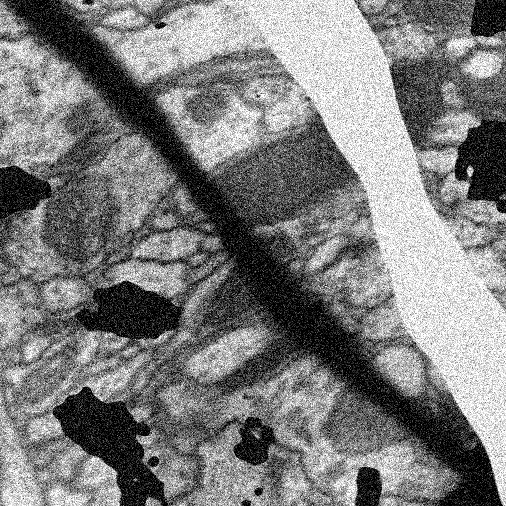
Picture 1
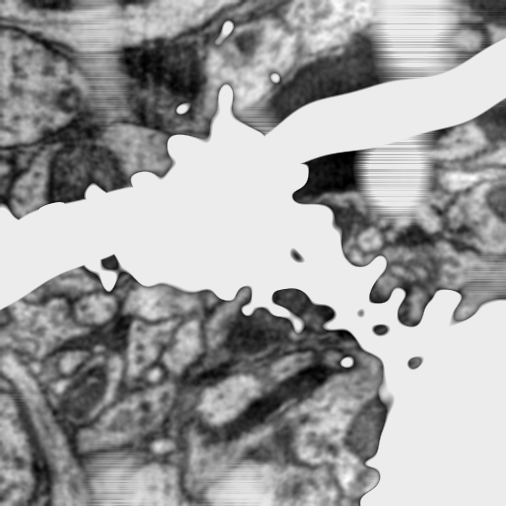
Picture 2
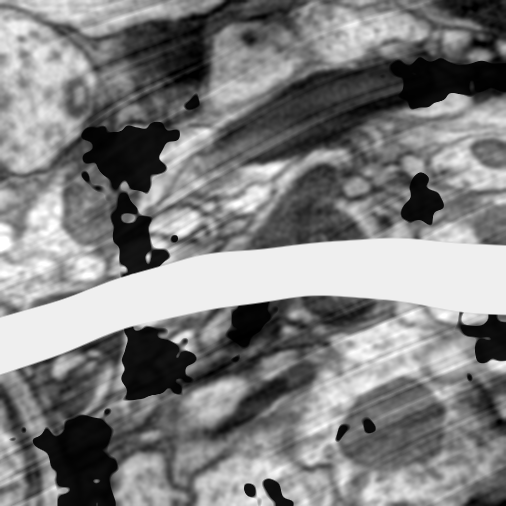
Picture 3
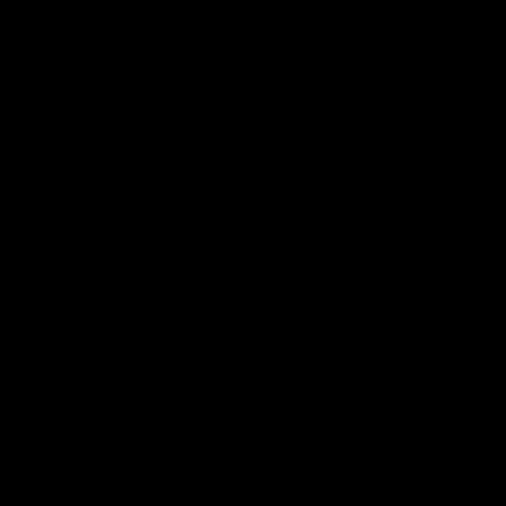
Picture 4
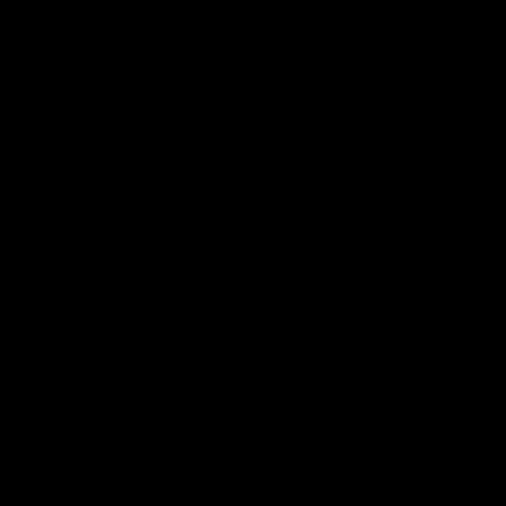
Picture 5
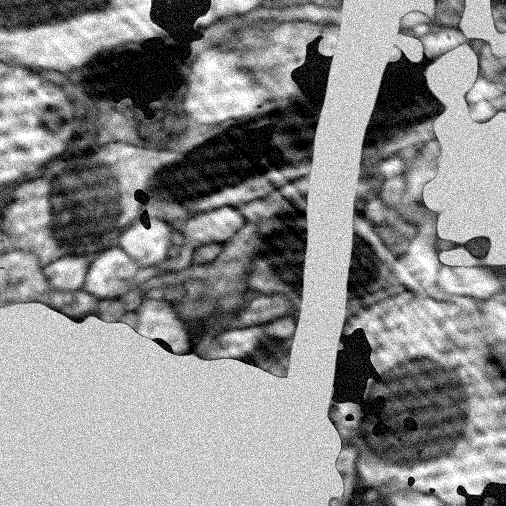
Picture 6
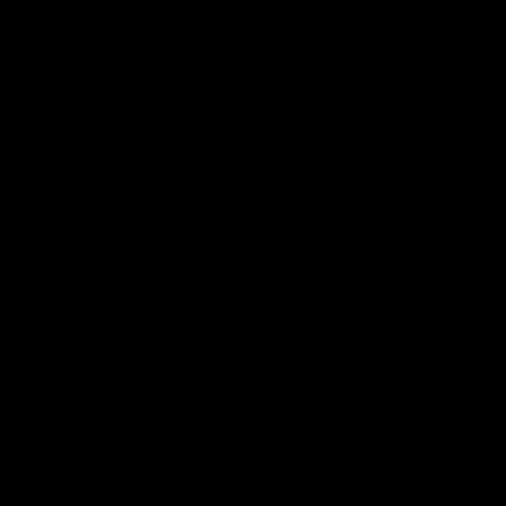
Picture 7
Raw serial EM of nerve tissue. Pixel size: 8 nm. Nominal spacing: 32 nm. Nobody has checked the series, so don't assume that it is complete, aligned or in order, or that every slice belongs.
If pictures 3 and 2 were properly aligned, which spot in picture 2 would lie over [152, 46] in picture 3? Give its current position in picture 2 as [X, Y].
[149, 61]

